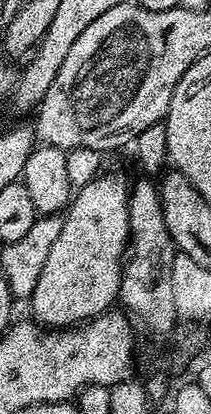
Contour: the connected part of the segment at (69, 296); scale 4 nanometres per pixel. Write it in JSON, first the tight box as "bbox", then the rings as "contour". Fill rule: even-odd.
{"bbox":[28,172,130,328],"contour":[[[103,172],[88,184],[77,187],[64,211],[60,237],[56,239],[56,244],[52,244],[48,260],[44,263],[44,272],[40,272],[40,281],[28,300],[28,306],[34,309],[33,321],[46,328],[74,328],[105,314],[115,305],[130,241],[129,203],[130,186],[118,174]]]}

